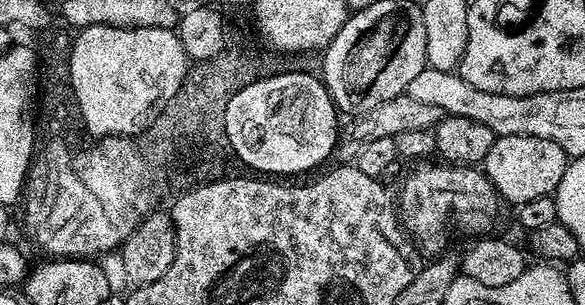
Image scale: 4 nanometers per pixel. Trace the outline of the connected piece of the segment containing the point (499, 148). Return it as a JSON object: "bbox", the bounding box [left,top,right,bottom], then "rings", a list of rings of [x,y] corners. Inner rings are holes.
{"bbox":[482,136,569,207],"rings":[[[502,136],[490,148],[482,163],[482,169],[492,182],[492,187],[505,203],[513,202],[517,207],[526,204],[526,200],[538,200],[538,196],[555,195],[558,184],[566,172],[569,157],[554,140],[542,140],[538,136]]]}

